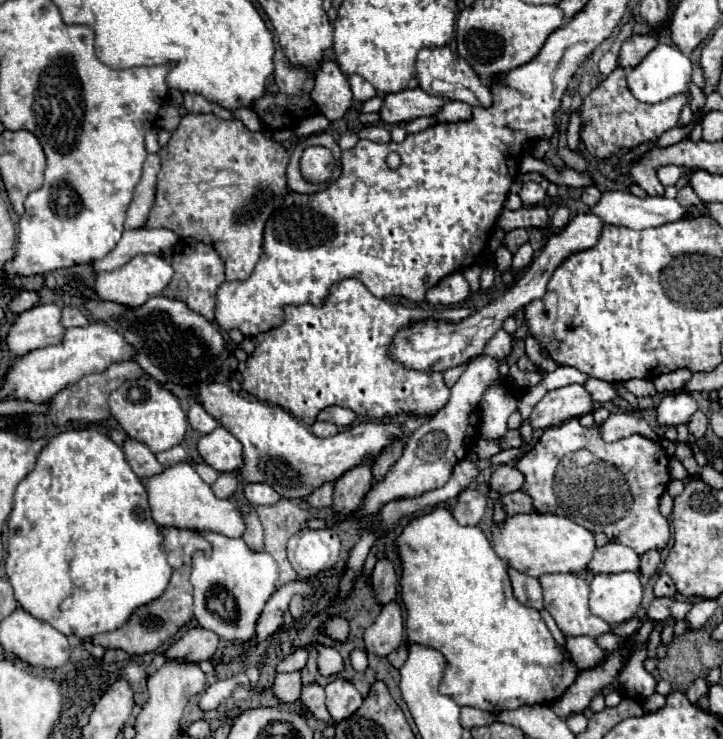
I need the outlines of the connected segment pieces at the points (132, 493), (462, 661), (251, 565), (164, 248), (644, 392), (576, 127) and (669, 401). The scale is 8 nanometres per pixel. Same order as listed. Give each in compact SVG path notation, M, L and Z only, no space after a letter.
M93 426L83 429L68 429L60 432L58 436L54 436L38 454L38 462L34 466L32 472L28 472L28 476L18 484L16 492L14 492L14 508L8 520L8 556L6 556L6 574L8 580L14 588L14 596L18 600L18 604L32 614L34 618L46 620L48 624L52 624L58 632L62 634L74 634L78 638L92 638L96 634L102 632L110 632L120 628L136 608L156 600L158 596L164 594L170 576L172 576L172 566L166 562L166 550L162 550L164 544L164 536L160 526L152 520L150 514L150 506L148 506L148 496L146 496L146 488L142 484L142 480L132 472L132 468L128 466L124 452L118 444L114 444L106 434L102 434Z
M434 508L432 512L426 512L422 516L416 516L414 520L410 520L410 524L396 538L396 550L400 556L400 564L402 564L400 588L402 588L402 602L406 606L408 642L432 646L446 656L448 666L446 666L446 676L442 678L442 692L446 692L446 696L450 696L458 706L474 706L474 708L480 708L480 710L486 710L492 714L500 714L502 710L514 710L514 708L526 706L526 704L550 704L550 702L558 700L574 684L576 676L574 676L574 664L570 664L570 656L566 656L566 650L554 642L542 616L536 610L518 604L518 600L512 594L510 578L506 572L506 562L502 558L498 558L498 554L492 550L490 540L478 526L460 526L448 508Z
M202 532L210 544L212 554L206 558L202 552L194 554L194 568L190 582L194 586L194 616L202 628L216 632L228 642L250 642L256 636L256 622L264 604L276 592L278 564L268 552L254 554L246 548L242 538L226 538L216 532Z
M168 228L126 230L116 248L104 260L96 260L92 266L96 268L96 272L116 270L138 254L160 254L162 258L170 258L176 242L178 236Z
M626 380L626 382L616 382L616 388L626 388L634 396L652 396L656 394L656 388L650 380Z
M572 112L570 122L568 122L568 146L576 150L580 144L580 114Z
M686 392L666 394L656 406L656 424L658 426L678 426L688 424L690 416L698 410L694 398Z

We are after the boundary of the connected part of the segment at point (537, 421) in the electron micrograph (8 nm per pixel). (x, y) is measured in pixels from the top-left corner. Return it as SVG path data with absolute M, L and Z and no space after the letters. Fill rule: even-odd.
M568 384L550 390L534 408L530 422L534 430L558 426L570 418L580 418L594 410L594 400L582 384Z

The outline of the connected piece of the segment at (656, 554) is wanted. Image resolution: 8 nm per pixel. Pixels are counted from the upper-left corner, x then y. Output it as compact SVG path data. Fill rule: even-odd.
M648 550L642 554L642 564L640 564L640 572L644 576L652 576L654 570L660 564L660 550Z

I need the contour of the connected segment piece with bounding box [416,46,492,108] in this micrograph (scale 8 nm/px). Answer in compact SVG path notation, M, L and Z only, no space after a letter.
M424 48L418 52L418 62L416 62L416 70L418 70L418 84L426 94L436 94L432 88L434 80L444 80L454 84L452 92L446 92L442 96L448 96L450 100L460 100L466 102L470 106L484 106L490 108L492 106L492 94L490 88L476 76L476 72L470 68L470 64L466 64L466 60L462 60L458 54L452 54L452 50L446 48Z

